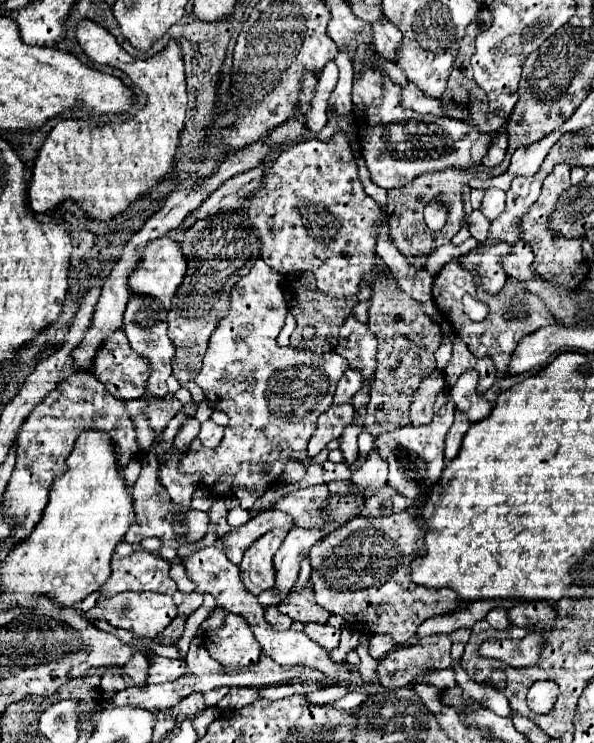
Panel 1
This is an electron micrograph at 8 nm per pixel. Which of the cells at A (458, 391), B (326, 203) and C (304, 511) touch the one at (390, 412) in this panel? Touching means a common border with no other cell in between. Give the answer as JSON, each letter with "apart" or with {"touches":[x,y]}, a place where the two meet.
{"A":"apart","B":{"touches":[376,274]},"C":"apart"}

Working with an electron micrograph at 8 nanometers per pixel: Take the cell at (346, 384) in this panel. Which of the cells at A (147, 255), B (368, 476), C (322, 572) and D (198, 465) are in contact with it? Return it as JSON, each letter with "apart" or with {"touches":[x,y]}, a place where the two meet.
{"A":"apart","B":"apart","C":"apart","D":{"touches":[336,385]}}

